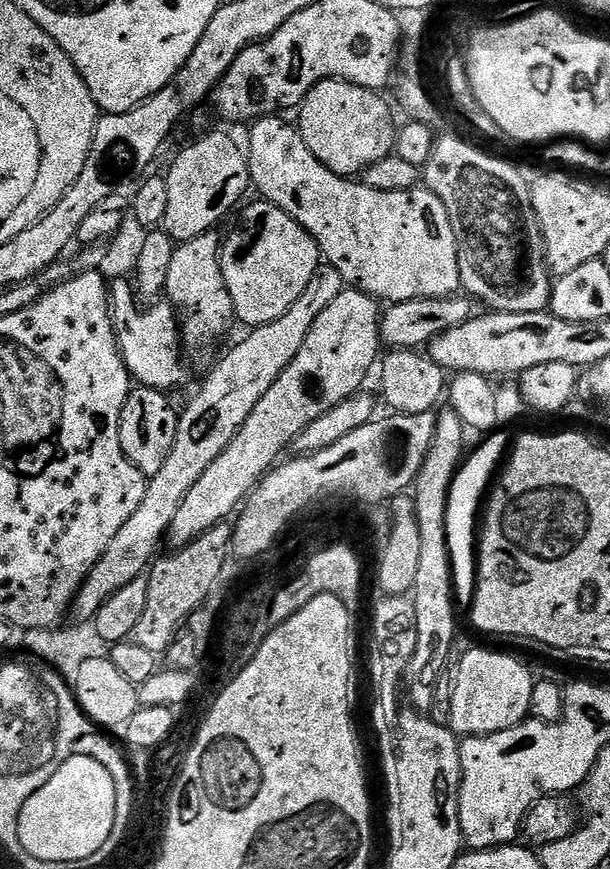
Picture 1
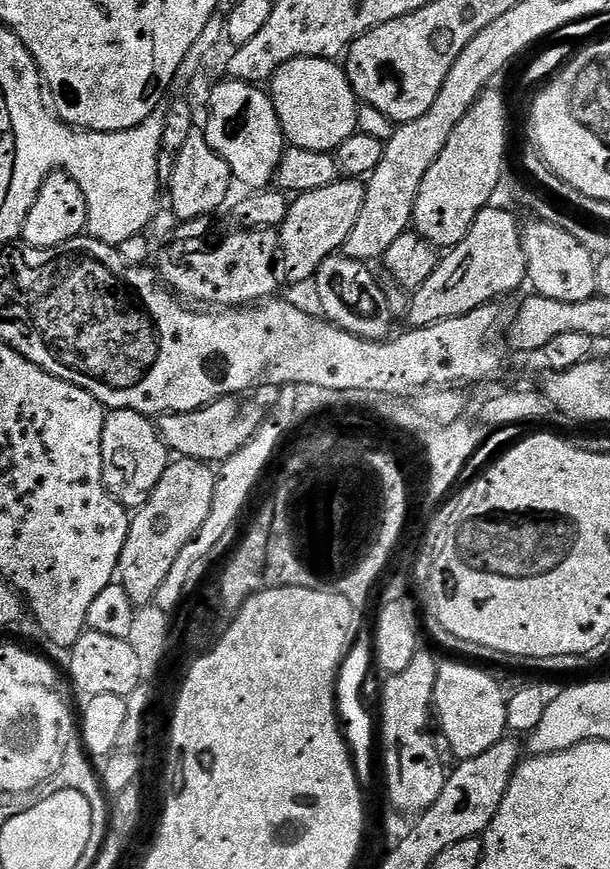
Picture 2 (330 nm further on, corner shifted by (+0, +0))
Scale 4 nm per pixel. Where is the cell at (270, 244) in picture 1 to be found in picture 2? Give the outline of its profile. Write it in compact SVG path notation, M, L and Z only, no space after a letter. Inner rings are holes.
M341 178L330 186L322 186L322 190L301 192L289 203L286 218L278 226L278 252L282 257L283 271L284 268L288 271L290 279L311 281L318 266L322 266L328 256L337 255L343 249L346 238L350 238L350 230L354 230L354 222L358 222L358 214L362 214L362 202L366 202L365 185L356 178Z

